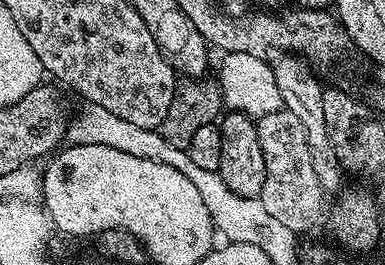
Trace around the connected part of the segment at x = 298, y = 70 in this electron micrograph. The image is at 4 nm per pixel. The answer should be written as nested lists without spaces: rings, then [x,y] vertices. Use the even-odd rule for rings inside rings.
[[[294,54],[278,56],[272,62],[272,66],[284,108],[298,118],[299,123],[303,126],[303,131],[306,132],[307,147],[311,152],[311,164],[315,168],[315,175],[317,175],[317,179],[319,179],[326,194],[331,195],[333,192],[336,194],[343,185],[341,182],[343,170],[335,157],[333,146],[327,136],[327,129],[325,129],[323,85],[313,77],[315,75],[311,72],[310,66]]]

